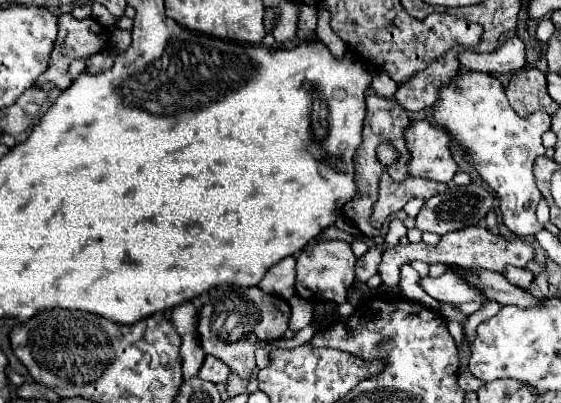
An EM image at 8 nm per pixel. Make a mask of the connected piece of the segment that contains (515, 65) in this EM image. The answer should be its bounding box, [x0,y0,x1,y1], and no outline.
[459,37,527,73]

